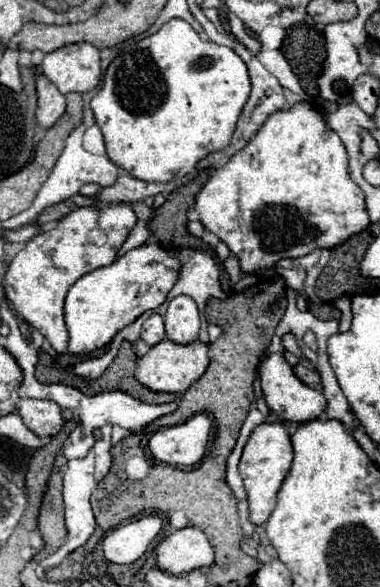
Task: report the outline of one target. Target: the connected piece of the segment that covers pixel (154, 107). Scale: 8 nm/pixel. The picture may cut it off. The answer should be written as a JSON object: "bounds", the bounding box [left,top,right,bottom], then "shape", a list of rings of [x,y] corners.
{"bounds":[91,18,251,182],"shape":[[[173,18],[169,20],[167,24],[161,26],[161,30],[157,30],[155,34],[135,42],[133,46],[125,46],[119,50],[119,54],[115,56],[115,60],[109,64],[107,72],[105,72],[105,78],[103,78],[103,86],[101,90],[93,96],[91,100],[91,108],[93,108],[93,114],[95,114],[95,120],[105,136],[105,148],[107,148],[107,156],[123,170],[127,170],[131,176],[139,178],[139,180],[145,180],[145,182],[169,182],[169,180],[175,180],[175,178],[181,178],[189,172],[195,170],[197,162],[201,158],[205,158],[207,154],[211,152],[219,152],[219,150],[225,150],[229,144],[231,144],[231,136],[235,132],[235,124],[239,120],[239,114],[247,102],[251,94],[251,80],[249,80],[249,72],[247,72],[247,66],[245,62],[227,46],[219,46],[215,42],[209,42],[209,40],[201,40],[199,34],[181,18]]]}

